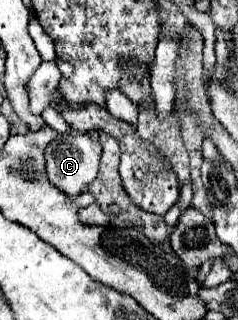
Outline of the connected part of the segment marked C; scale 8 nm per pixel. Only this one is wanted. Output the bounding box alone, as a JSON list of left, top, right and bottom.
[45,132,101,196]

